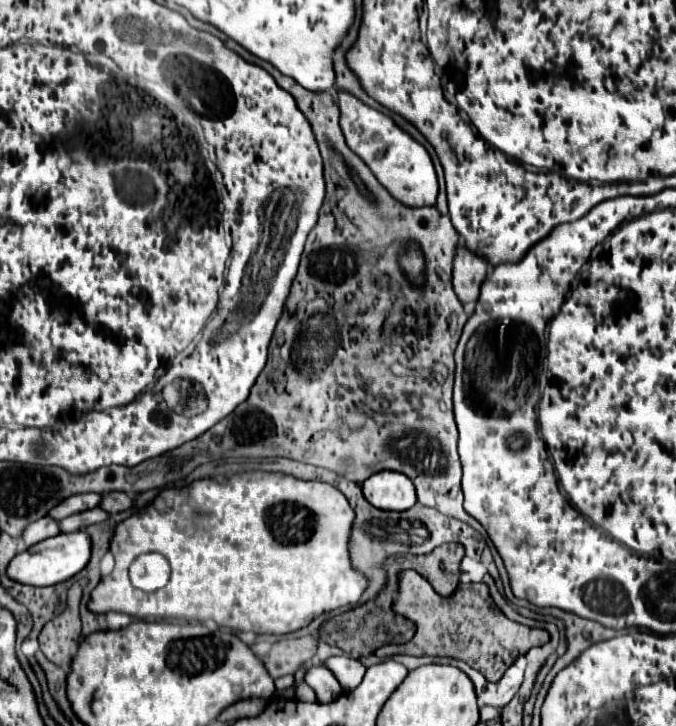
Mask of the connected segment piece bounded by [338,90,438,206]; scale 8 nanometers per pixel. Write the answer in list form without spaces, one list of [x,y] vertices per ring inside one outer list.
[[[340,90],[340,126],[346,136],[346,144],[368,164],[372,174],[386,186],[386,190],[408,206],[432,206],[438,196],[438,178],[430,154],[416,142],[408,132],[404,132],[390,116],[366,106],[354,94]]]

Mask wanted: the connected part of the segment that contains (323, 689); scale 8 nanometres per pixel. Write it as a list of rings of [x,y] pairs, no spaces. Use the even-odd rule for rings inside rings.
[[[326,666],[308,668],[308,672],[304,674],[304,682],[316,692],[318,702],[332,702],[342,692],[336,676],[332,676]]]

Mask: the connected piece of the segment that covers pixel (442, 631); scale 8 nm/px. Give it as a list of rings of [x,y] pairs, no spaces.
[[[414,570],[402,572],[400,592],[394,602],[396,614],[402,614],[416,624],[416,634],[406,644],[388,644],[376,650],[378,658],[390,658],[394,654],[412,654],[412,656],[452,656],[468,662],[472,668],[482,672],[486,680],[498,682],[516,656],[526,654],[534,646],[542,646],[550,640],[546,630],[528,628],[518,622],[508,620],[500,608],[496,608],[490,590],[486,584],[460,584],[458,590],[442,598],[438,596],[430,582]]]

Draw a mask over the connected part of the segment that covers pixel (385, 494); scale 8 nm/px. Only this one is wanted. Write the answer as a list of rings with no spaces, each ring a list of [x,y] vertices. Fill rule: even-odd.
[[[376,472],[362,482],[364,498],[382,510],[408,510],[416,504],[416,490],[408,476],[400,472]]]

